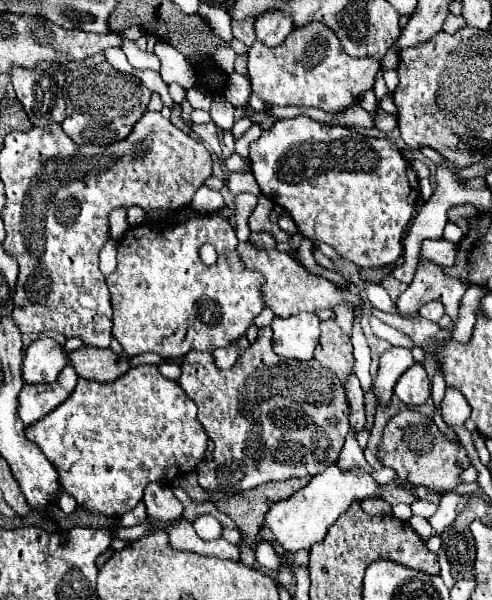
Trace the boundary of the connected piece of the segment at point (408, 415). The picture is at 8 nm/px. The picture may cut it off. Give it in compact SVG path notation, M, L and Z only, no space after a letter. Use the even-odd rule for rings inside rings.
M403 409L387 423L379 459L385 467L395 469L399 473L399 479L415 485L425 485L441 493L447 493L453 487L457 487L459 473L465 467L469 467L467 451L463 447L449 443L429 417L411 409Z

